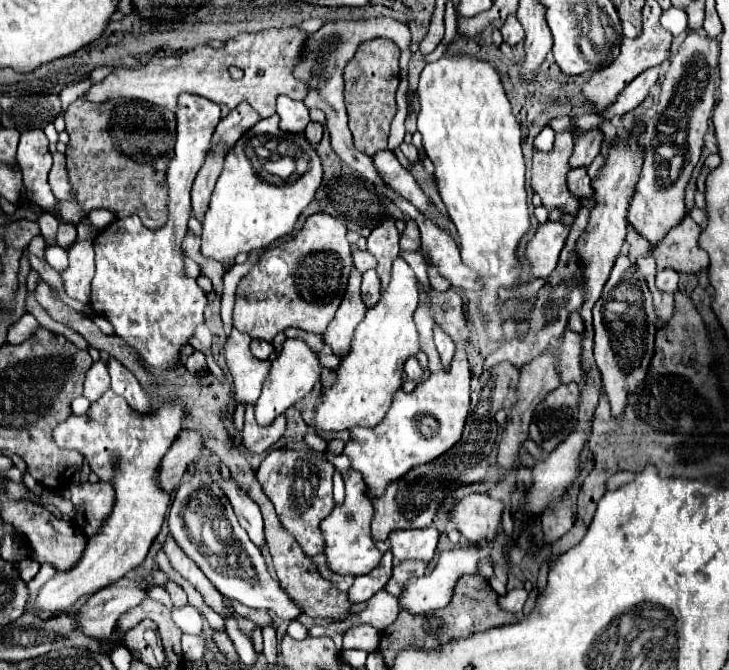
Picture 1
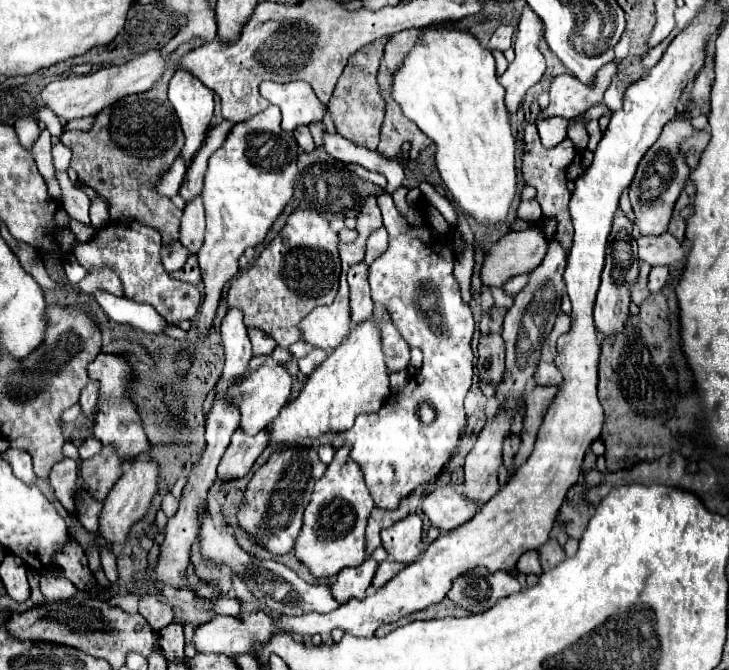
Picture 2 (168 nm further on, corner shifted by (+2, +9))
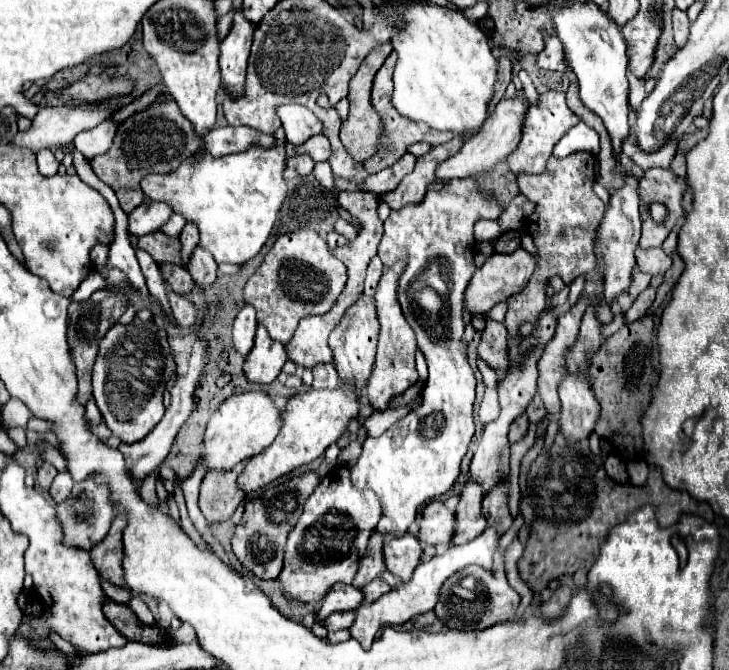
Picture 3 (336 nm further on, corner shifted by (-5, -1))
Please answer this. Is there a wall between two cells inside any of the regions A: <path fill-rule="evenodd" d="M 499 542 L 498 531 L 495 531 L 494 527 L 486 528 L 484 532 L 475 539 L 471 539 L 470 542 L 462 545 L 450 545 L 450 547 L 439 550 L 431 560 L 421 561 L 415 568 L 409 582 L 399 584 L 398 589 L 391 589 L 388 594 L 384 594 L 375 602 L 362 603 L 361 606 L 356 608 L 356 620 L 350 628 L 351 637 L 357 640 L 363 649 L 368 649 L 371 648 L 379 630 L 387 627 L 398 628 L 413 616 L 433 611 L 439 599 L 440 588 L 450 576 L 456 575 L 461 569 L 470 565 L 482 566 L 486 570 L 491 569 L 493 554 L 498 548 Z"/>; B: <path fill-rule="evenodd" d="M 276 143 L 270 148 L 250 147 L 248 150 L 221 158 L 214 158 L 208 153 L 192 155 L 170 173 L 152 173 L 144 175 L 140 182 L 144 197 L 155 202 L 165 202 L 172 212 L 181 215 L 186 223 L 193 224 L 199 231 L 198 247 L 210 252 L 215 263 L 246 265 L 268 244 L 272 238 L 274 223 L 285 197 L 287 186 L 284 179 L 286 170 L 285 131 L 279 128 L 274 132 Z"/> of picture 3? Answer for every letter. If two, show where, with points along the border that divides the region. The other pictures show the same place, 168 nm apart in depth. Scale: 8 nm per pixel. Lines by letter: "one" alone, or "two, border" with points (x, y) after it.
A: one
B: one

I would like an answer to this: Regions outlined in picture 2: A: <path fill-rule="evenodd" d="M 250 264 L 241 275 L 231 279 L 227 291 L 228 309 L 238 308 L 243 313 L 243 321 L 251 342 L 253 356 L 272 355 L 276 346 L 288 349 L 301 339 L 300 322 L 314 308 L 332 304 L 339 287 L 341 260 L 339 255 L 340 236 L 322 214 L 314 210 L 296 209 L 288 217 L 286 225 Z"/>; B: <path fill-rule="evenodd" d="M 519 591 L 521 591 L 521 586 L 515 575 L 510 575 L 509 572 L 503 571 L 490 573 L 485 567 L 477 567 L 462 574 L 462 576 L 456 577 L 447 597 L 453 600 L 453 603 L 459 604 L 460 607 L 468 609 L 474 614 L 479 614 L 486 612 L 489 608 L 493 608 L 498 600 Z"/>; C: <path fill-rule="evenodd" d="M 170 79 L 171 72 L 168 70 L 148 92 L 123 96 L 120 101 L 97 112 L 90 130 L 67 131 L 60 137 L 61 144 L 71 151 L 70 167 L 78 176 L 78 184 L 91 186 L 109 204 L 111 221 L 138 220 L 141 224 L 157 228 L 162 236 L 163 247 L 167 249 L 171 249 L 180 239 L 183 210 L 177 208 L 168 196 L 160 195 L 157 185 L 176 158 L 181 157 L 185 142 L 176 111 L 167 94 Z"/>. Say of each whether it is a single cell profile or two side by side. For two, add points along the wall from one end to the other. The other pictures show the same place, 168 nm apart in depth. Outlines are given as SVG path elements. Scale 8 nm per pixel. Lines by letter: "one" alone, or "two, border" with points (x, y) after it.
A: two, border (247, 329), (250, 327), (259, 328), (267, 333), (277, 344)
B: one
C: one

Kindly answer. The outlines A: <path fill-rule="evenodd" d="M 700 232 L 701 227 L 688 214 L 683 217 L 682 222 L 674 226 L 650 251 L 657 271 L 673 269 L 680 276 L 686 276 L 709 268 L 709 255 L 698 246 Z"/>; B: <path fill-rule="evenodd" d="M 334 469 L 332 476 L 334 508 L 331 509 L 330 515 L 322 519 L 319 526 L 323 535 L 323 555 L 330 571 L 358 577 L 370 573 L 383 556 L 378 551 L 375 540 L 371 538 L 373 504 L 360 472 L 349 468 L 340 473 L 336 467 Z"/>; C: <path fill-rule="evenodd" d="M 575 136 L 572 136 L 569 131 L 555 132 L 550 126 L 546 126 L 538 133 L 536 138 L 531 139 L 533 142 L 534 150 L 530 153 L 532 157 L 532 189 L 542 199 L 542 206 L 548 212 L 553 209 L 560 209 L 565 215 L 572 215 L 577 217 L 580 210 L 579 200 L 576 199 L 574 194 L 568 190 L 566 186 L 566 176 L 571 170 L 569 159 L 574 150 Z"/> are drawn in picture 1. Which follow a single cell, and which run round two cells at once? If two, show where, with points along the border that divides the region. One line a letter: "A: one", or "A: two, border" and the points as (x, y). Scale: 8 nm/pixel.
A: one
B: two, border (341, 473), (345, 495), (339, 503), (335, 504)
C: two, border (555, 132), (550, 150), (543, 151), (534, 148)

